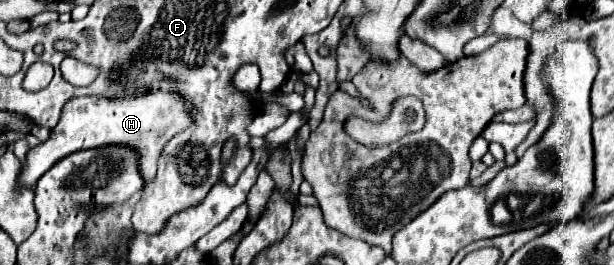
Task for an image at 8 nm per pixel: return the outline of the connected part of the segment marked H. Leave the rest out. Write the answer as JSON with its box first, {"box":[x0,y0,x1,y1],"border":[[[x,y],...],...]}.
{"box":[17,82,191,188],"border":[[[159,82],[153,84],[153,90],[141,98],[109,100],[97,96],[83,96],[69,100],[61,112],[59,124],[51,130],[49,138],[27,152],[25,166],[19,174],[21,178],[17,178],[19,186],[33,188],[37,180],[67,154],[101,146],[129,146],[139,156],[141,178],[145,180],[145,184],[151,182],[155,178],[157,154],[161,152],[161,146],[165,144],[165,140],[173,138],[173,134],[185,130],[185,126],[189,126],[191,122],[191,114],[185,110],[183,100],[173,94],[175,90],[177,88],[173,82]]]}

